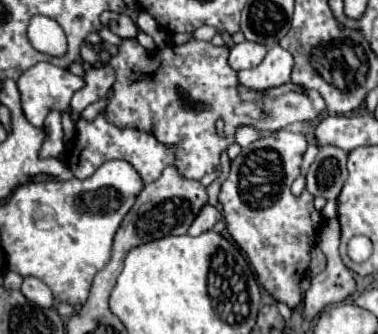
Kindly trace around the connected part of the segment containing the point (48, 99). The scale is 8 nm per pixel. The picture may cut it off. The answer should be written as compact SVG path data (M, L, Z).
M39 62L39 64L31 66L31 68L25 70L25 72L21 74L21 78L17 80L17 88L19 88L19 92L21 92L21 104L23 104L23 112L25 112L27 120L29 120L33 126L43 126L47 112L51 112L51 110L61 112L65 143L74 140L74 124L67 110L69 110L69 100L71 100L73 92L79 90L81 86L83 86L83 78L71 74L71 72L65 70L65 68L53 66L51 62Z

